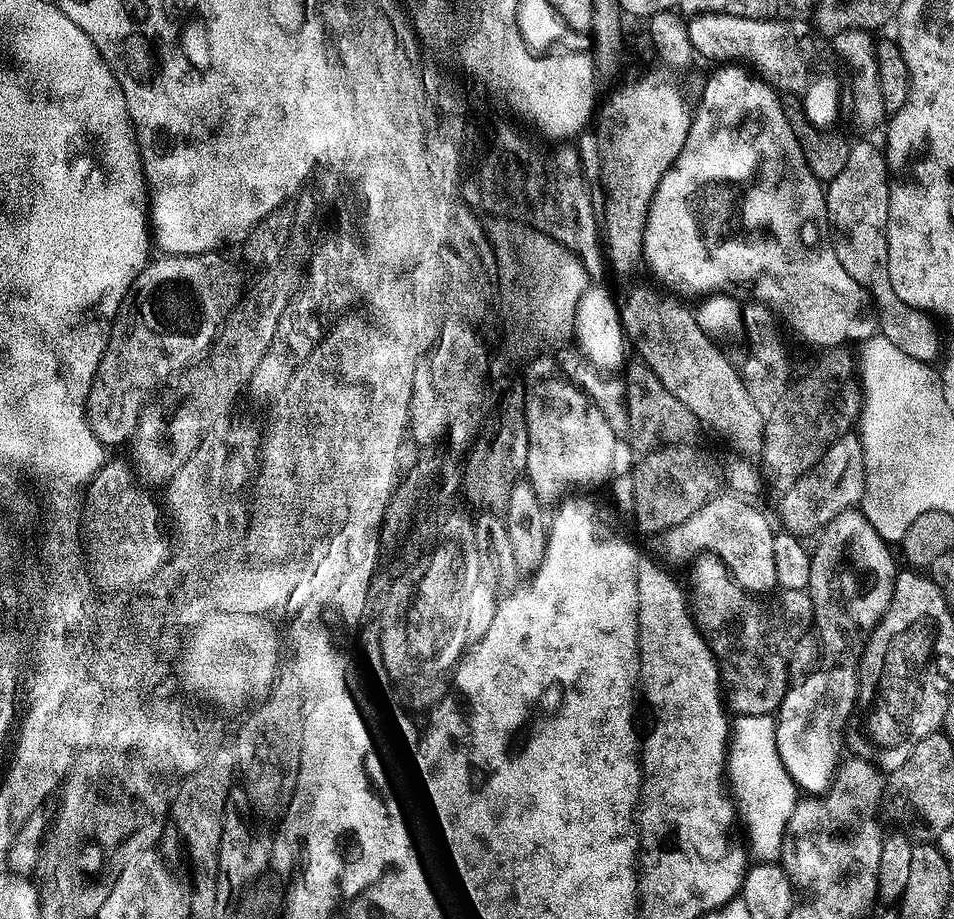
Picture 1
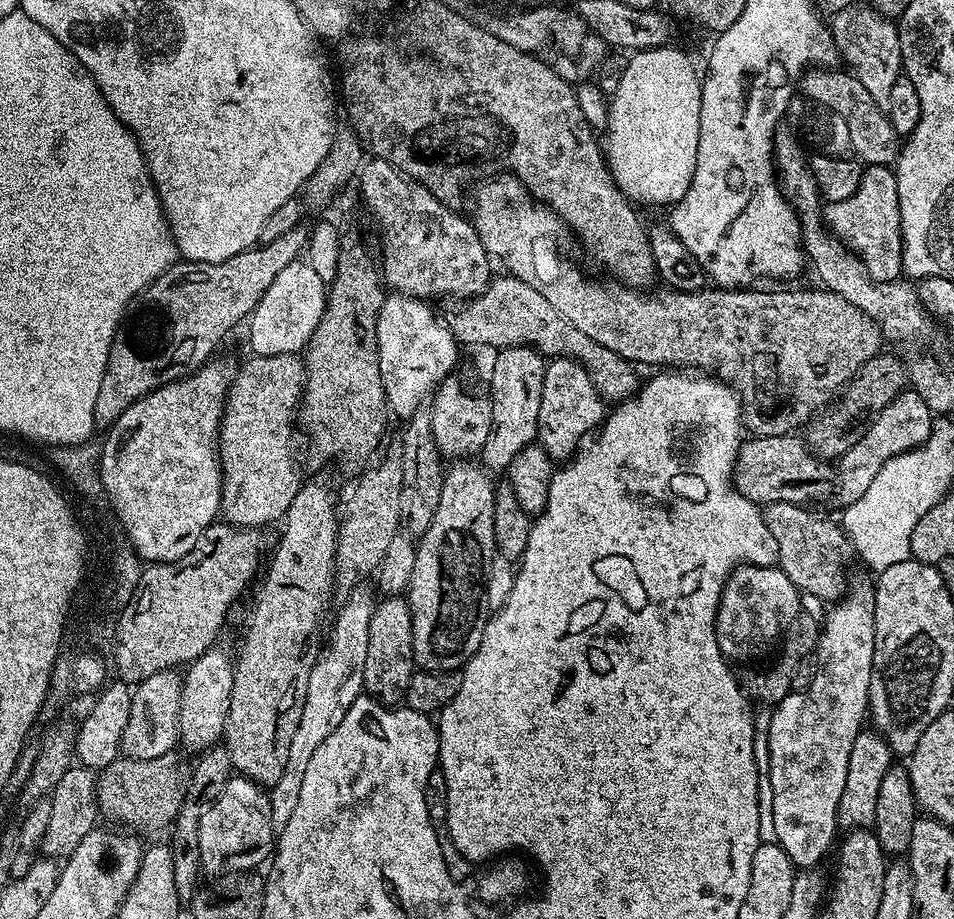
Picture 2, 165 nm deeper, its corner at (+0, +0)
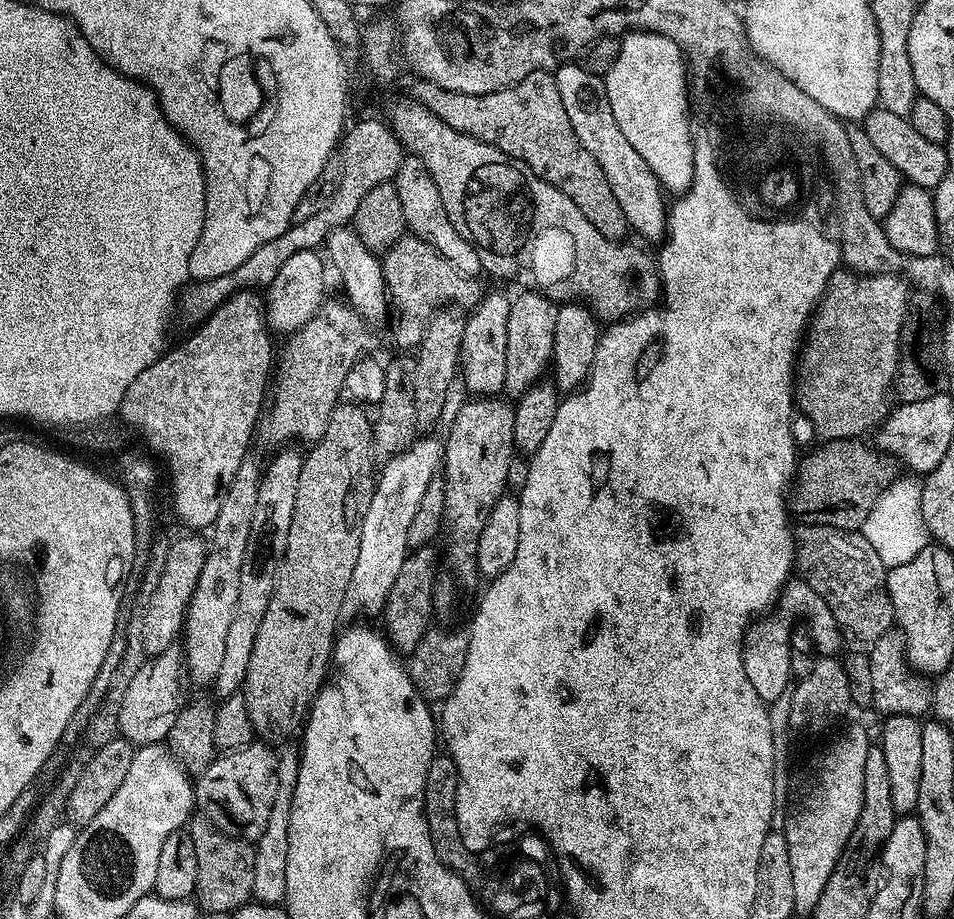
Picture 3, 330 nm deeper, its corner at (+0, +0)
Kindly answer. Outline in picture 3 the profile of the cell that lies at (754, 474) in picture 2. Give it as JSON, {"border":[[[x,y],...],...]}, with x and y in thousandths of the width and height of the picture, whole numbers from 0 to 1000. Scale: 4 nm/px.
{"border":[[[882,477],[871,481],[861,482],[847,497],[840,499],[832,509],[832,517],[828,523],[828,534],[824,540],[824,548],[831,563],[844,570],[861,570],[862,572],[878,573],[897,577],[906,569],[911,554],[919,540],[940,521],[940,502],[935,497],[923,494],[917,486],[901,483],[897,477]]]}

